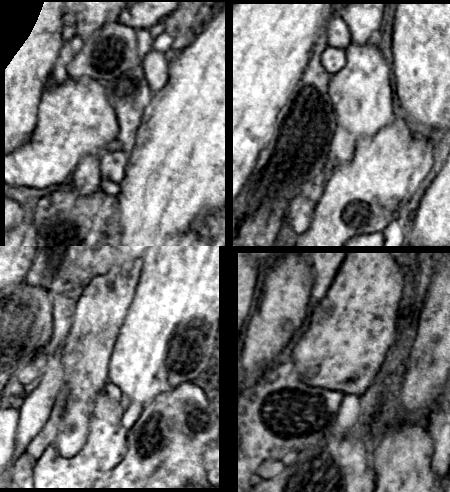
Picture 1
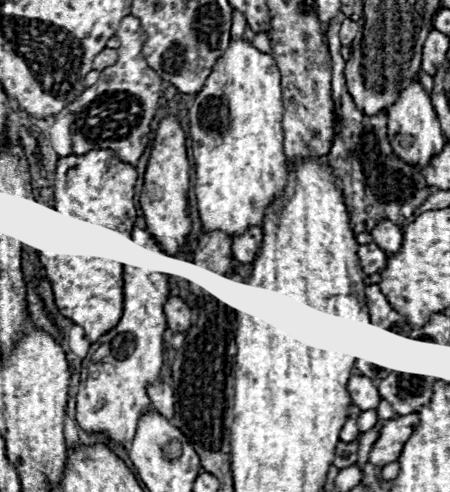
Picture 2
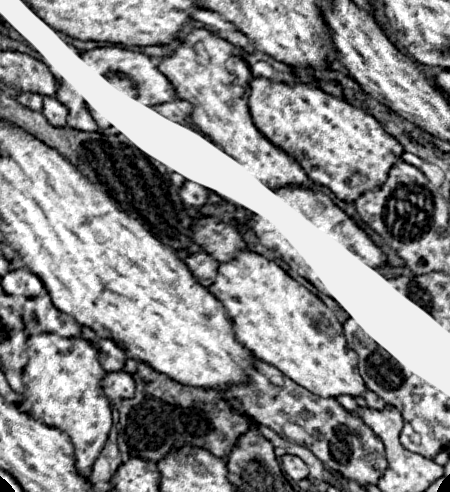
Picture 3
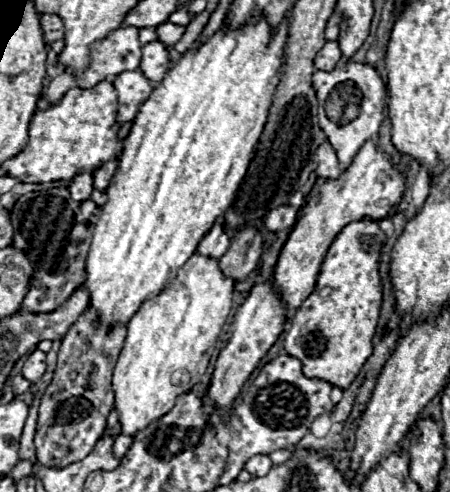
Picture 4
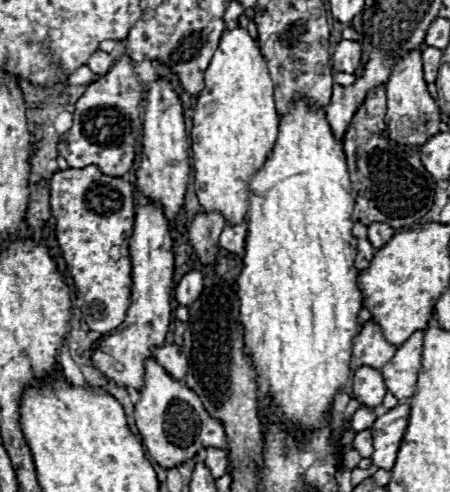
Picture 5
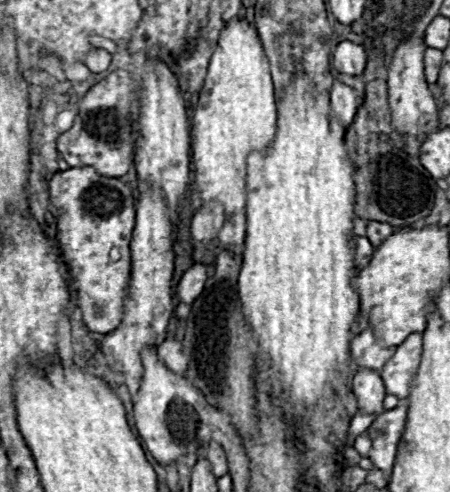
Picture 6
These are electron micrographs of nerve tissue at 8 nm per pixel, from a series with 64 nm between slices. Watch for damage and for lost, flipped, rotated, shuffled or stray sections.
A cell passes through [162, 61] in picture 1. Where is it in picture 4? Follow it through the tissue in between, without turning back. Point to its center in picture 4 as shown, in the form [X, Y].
[154, 60]

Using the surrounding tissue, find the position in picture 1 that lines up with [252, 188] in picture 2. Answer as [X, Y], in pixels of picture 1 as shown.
[179, 273]

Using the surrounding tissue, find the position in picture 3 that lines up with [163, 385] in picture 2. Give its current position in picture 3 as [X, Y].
[176, 113]

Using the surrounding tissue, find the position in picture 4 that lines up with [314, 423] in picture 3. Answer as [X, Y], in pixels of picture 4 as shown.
[84, 379]

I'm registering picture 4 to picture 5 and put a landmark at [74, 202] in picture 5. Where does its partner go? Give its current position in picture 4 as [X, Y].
[342, 351]

